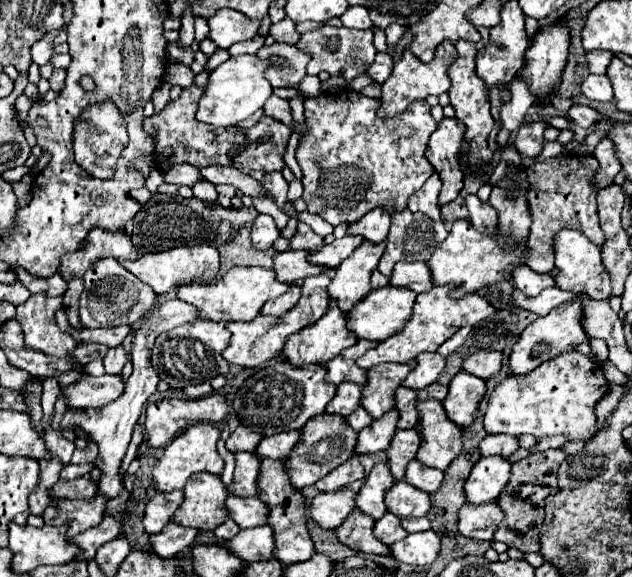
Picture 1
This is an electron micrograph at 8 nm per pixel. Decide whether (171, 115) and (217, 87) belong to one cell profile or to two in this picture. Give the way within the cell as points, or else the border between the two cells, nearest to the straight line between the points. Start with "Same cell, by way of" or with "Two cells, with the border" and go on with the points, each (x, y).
Two cells, with the border (202, 87), (203, 96), (198, 102), (197, 114), (195, 115), (196, 120), (218, 128), (235, 126)

